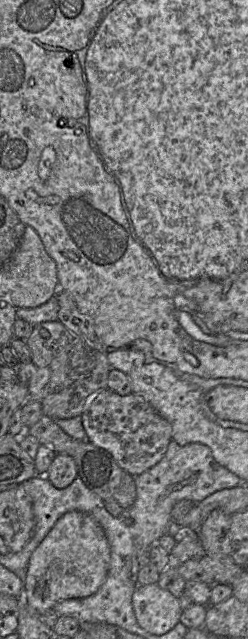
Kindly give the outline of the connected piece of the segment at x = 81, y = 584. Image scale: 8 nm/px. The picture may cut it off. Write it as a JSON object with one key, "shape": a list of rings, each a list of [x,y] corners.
{"shape":[[[80,511],[65,513],[32,553],[24,575],[23,596],[42,616],[65,599],[86,598],[104,583],[110,566],[110,545],[96,519]]]}

